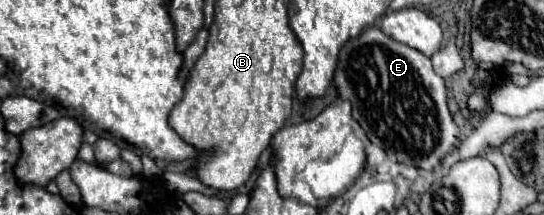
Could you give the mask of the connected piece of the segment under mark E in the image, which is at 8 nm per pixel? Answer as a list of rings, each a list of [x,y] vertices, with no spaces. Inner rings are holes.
[[[368,27],[360,37],[350,39],[342,47],[340,63],[334,73],[334,83],[340,91],[340,97],[352,103],[352,115],[362,125],[368,139],[374,145],[382,147],[390,157],[396,157],[396,161],[404,165],[414,165],[424,171],[432,171],[440,167],[440,161],[448,153],[452,153],[452,149],[456,149],[460,129],[448,109],[444,79],[434,73],[432,61],[426,55],[410,49],[408,45],[396,43],[380,29]]]

